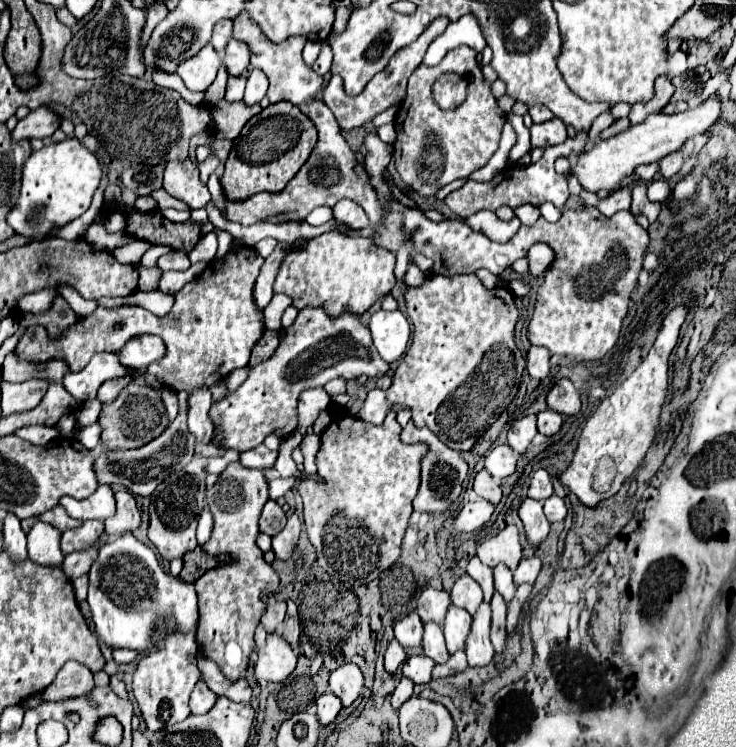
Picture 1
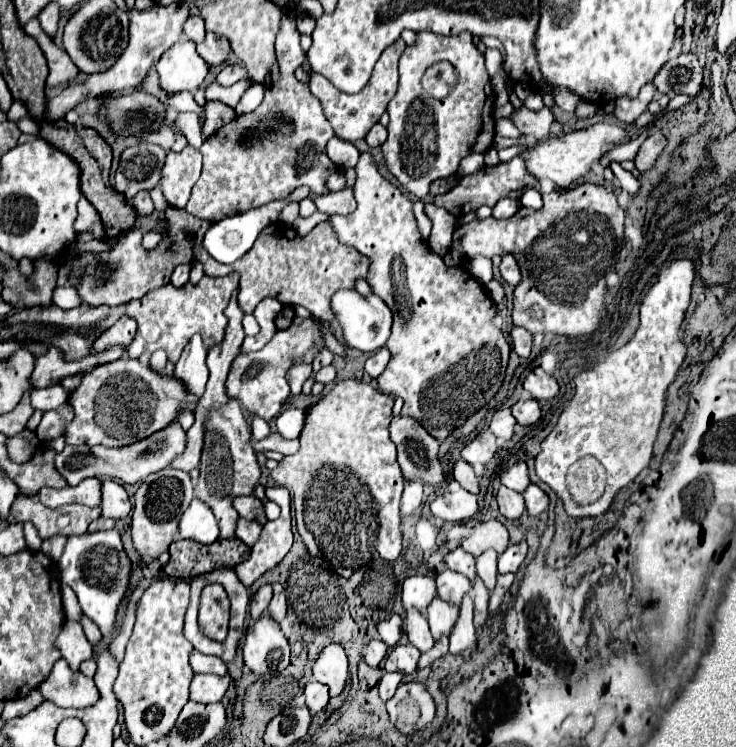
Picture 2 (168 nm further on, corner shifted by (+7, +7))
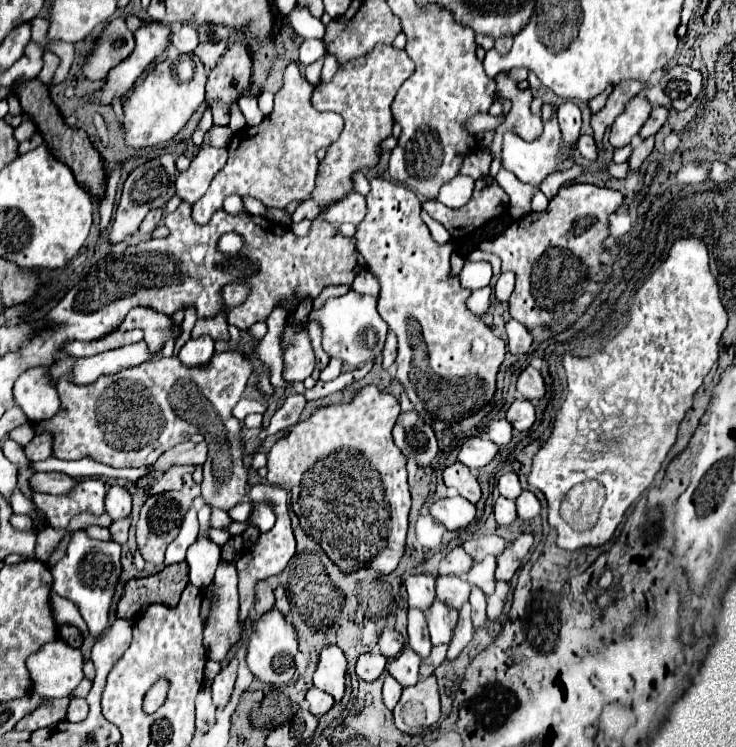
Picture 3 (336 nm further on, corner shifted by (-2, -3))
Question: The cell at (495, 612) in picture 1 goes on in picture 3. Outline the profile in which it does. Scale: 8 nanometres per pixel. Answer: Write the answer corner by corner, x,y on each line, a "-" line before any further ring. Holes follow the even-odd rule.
471,586
471,596
469,596
469,604
471,604
471,620
473,620
473,626
479,628
487,622
487,616
485,616
485,608
487,608
487,596
477,588
477,586

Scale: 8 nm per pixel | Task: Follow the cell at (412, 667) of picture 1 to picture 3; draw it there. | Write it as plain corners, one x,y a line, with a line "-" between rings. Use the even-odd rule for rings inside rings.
403,648
401,654
397,654
389,664
387,670
389,674
401,684
401,686
415,686
415,682
419,680
419,664
421,658
411,650
411,648

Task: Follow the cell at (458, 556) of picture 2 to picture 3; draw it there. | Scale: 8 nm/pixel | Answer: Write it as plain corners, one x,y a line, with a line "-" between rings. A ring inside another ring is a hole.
457,546
439,562
439,574
463,576
467,574
467,568
471,568
471,562
473,558
463,550
463,546

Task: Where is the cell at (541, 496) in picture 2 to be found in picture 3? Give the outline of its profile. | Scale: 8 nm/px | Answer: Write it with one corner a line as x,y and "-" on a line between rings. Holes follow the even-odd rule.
529,490
521,492
519,498
515,500
515,504
517,504
517,518
521,518
521,520
531,520
531,518
539,516
539,512
541,512
539,500

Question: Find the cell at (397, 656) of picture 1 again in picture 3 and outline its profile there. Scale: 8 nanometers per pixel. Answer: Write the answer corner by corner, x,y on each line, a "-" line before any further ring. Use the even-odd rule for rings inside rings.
361,654
357,660
357,666
355,666
357,678
361,678
365,682
377,680
383,674
385,664
387,664
387,658
383,658
381,654

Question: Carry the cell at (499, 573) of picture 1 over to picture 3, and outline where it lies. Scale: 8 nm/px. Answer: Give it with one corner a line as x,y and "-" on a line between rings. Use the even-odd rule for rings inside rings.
487,556
481,562
475,562
465,578
469,584
481,588
489,596
495,590
495,558

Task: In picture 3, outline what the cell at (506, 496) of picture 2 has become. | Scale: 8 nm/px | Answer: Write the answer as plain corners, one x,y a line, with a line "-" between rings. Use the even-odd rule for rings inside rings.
499,496
499,498
495,500
495,504
493,504
493,514
495,514
497,524
509,526
509,524
515,520
515,502

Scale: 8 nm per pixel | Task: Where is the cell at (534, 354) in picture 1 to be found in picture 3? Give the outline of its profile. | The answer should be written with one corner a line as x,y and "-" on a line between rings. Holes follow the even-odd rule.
509,318
509,320
505,322
505,332
507,332
507,340
509,340
509,342
507,342
509,352
511,352
511,354
517,354
517,356
527,354
527,350
531,348
531,342
533,342
531,334
527,332
527,328
525,328
521,322

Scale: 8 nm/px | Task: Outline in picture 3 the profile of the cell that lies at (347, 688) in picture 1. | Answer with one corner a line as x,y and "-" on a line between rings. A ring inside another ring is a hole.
333,644
325,646
319,652
319,664
313,674
313,686
325,690
339,702
345,692
345,672
347,672
347,662
341,648

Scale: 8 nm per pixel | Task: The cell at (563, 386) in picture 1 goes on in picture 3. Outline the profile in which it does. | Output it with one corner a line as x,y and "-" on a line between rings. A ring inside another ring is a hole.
527,366
527,368
519,374
515,388
517,388
517,392
519,392
523,398
527,398
527,400
531,400
531,402
539,402
539,400
543,398
543,394
545,394
543,376
541,376
541,372
535,370
533,366

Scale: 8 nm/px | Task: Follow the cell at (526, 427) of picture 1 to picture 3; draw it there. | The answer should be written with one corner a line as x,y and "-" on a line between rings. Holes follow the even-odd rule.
503,418
503,420
493,420
487,426
487,434
491,438
491,442
495,442
497,446
505,446
511,440
511,424

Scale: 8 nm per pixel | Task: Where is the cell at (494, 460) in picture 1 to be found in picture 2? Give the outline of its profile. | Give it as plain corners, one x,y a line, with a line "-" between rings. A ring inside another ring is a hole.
484,430
462,448
462,458
474,468
482,468
496,456
496,452
498,452
496,436
490,430

